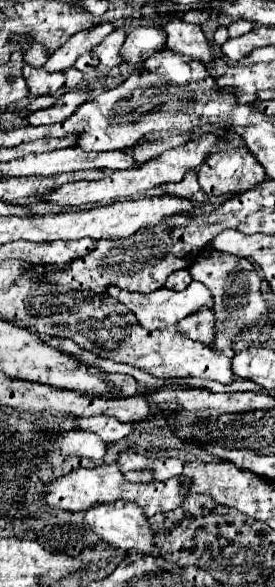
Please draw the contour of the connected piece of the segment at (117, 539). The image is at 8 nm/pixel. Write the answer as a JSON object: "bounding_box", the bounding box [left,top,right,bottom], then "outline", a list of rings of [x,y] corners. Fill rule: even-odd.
{"bounding_box":[84,500,154,554],"outline":[[[118,500],[94,504],[84,512],[84,520],[96,536],[116,550],[136,550],[148,554],[154,546],[146,516],[142,508],[132,502]]]}

